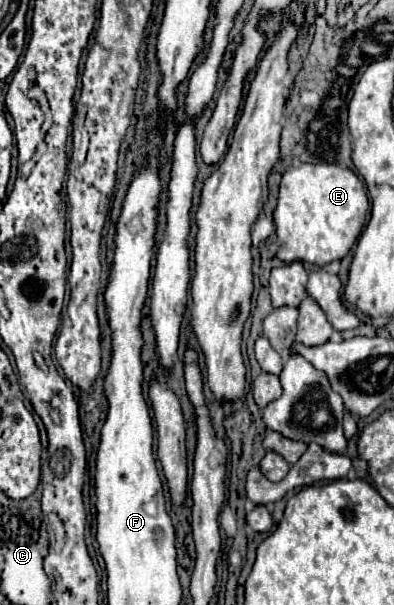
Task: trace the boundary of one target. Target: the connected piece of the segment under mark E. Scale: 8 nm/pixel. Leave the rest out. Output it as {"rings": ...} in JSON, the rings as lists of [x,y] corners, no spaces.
{"rings":[[[313,163],[289,167],[283,173],[279,203],[273,213],[279,245],[277,257],[285,263],[307,261],[319,267],[331,261],[341,261],[355,245],[365,223],[367,209],[367,189],[351,169]]]}

